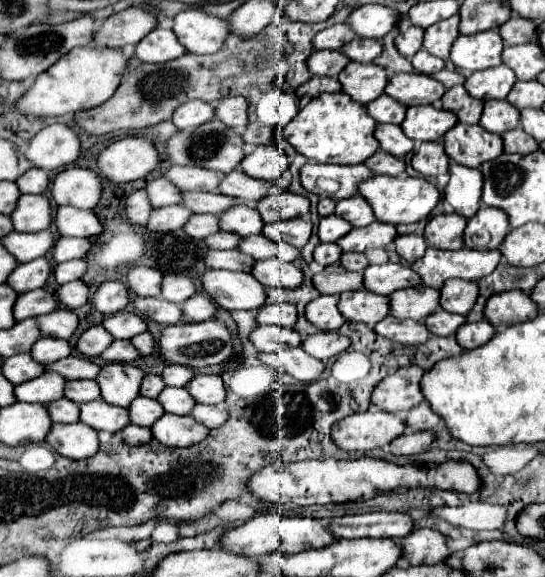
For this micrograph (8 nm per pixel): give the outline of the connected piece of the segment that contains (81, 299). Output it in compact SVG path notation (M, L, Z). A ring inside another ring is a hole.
M77 279L73 283L65 283L59 287L59 303L67 309L83 307L89 301L89 287L85 281Z

